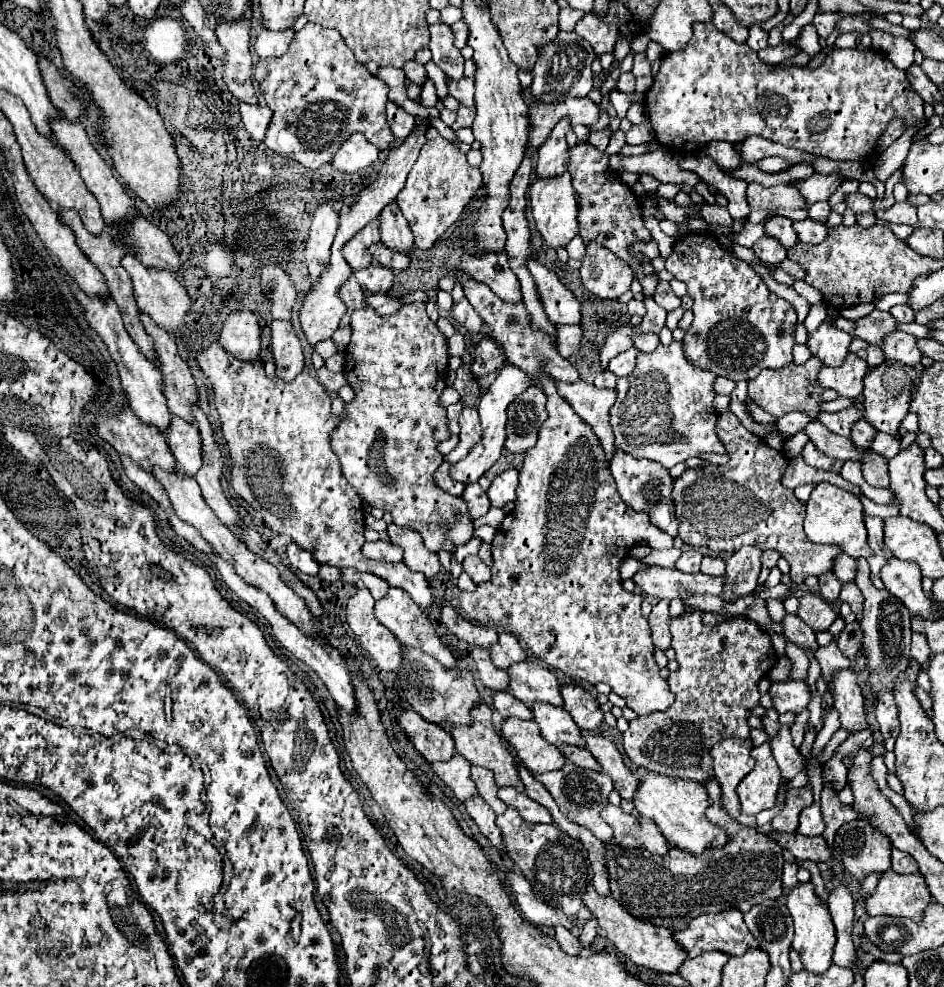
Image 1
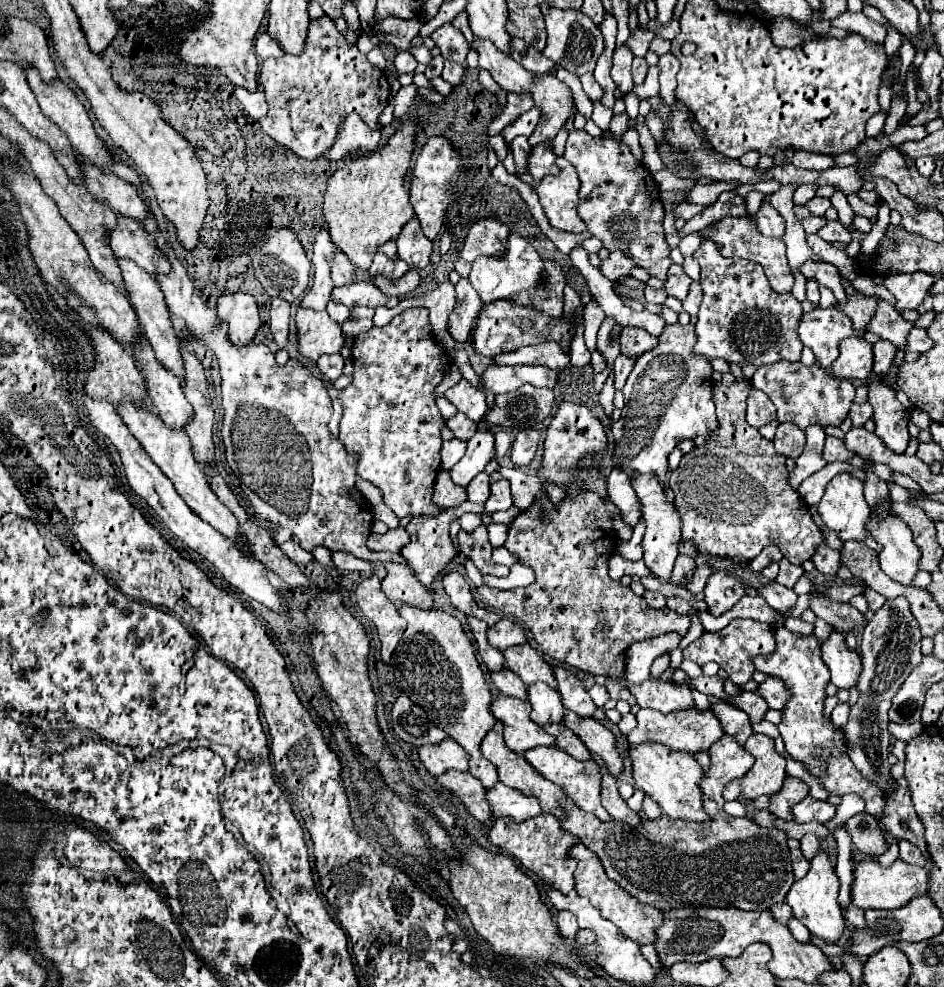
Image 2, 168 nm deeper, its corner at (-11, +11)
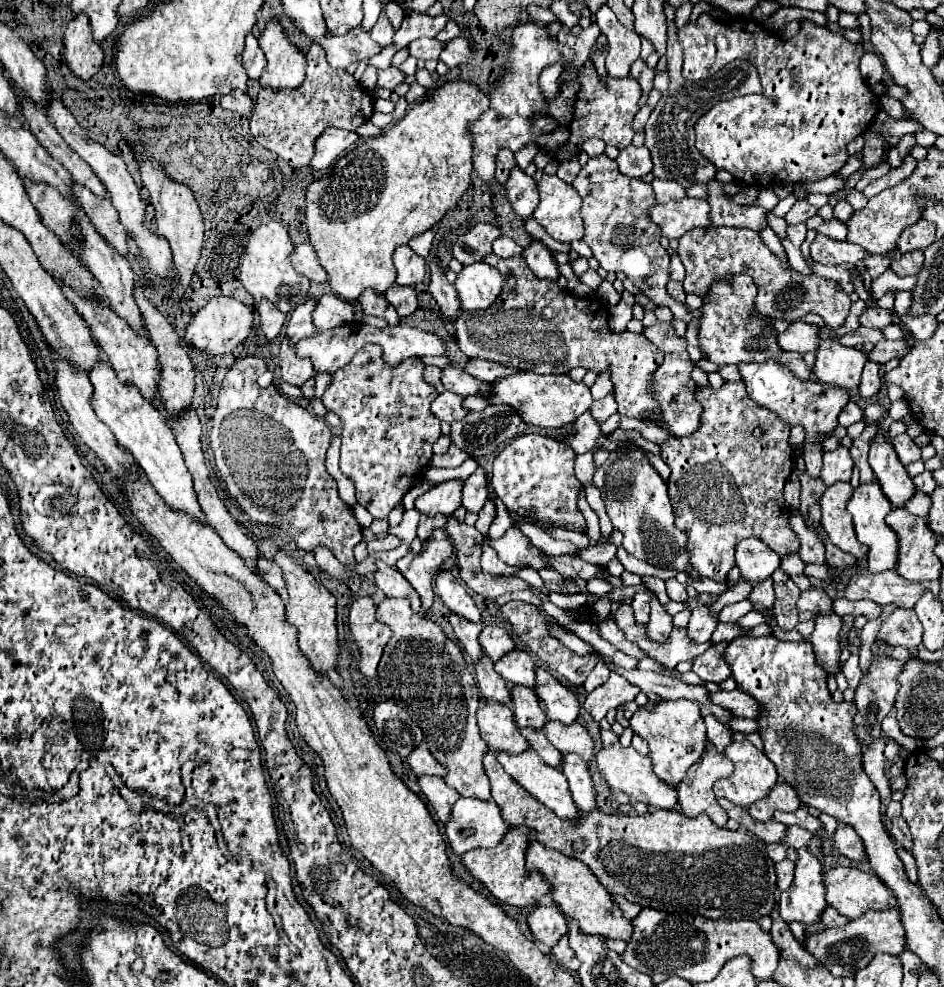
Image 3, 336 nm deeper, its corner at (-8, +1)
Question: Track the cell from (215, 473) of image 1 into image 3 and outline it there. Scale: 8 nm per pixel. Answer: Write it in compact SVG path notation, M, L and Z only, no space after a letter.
M137 284L135 290L133 290L133 298L141 310L141 318L143 318L143 324L157 348L157 354L159 354L159 370L161 370L161 376L157 380L157 390L159 390L159 396L161 400L165 402L165 408L167 412L173 416L173 414L179 414L183 410L187 410L191 406L191 400L193 400L193 390L195 390L195 372L193 372L193 364L179 340L179 336L175 334L173 326L167 322L167 318L145 298L143 294L143 288Z

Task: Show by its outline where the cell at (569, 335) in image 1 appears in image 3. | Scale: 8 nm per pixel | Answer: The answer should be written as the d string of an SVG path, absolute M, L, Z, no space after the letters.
M471 358L465 368L463 368L467 374L471 374L473 378L477 380L485 380L485 382L491 382L499 376L505 376L505 374L511 374L511 372L519 372L519 370L511 370L511 368L503 368L499 364L491 364L489 360L479 360L479 358Z

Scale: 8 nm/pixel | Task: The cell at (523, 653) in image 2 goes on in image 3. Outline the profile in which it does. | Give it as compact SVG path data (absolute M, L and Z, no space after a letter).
M511 650L495 662L495 672L509 684L535 688L535 664L527 652Z

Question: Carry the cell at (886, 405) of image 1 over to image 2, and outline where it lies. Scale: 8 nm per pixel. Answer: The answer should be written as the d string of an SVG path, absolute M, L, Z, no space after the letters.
M874 376L868 382L868 402L874 408L876 436L894 452L904 452L910 440L908 410L898 402L896 388L884 376Z

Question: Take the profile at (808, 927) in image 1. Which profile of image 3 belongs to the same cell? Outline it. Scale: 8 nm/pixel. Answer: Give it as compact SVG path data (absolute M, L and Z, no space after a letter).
M803 846L797 850L799 860L795 862L795 876L789 890L779 896L779 912L785 922L819 922L819 914L827 906L823 896L821 882L821 864L819 860Z

